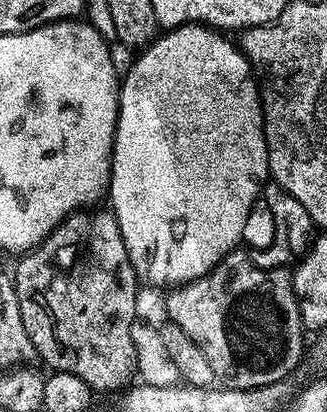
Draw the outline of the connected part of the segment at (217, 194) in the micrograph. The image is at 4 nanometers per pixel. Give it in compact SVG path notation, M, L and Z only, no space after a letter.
M182 24L178 28L163 31L151 44L137 53L134 65L125 69L120 80L118 94L118 121L114 135L114 153L110 163L110 186L108 189L109 207L120 226L120 234L124 238L124 246L128 250L128 258L138 271L139 277L150 284L166 284L177 286L188 284L191 280L199 280L225 258L229 252L239 247L242 235L246 232L246 223L250 220L250 211L254 203L259 203L260 189L270 176L268 166L268 146L264 138L264 122L262 121L262 93L259 81L252 71L250 61L242 53L241 47L230 40L225 40L223 33L217 28L204 24Z

